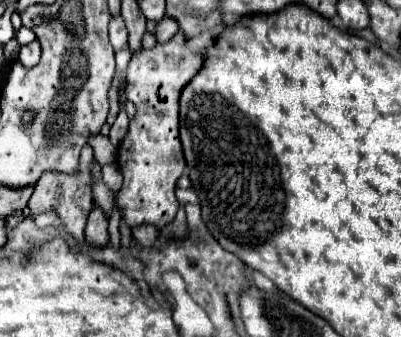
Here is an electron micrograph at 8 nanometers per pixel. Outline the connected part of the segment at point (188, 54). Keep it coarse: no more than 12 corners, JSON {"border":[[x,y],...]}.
{"border":[[182,32],[134,54],[118,148],[130,228],[164,228],[186,166],[178,96],[204,56]]}

